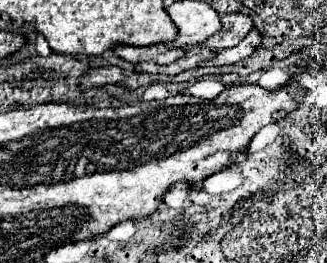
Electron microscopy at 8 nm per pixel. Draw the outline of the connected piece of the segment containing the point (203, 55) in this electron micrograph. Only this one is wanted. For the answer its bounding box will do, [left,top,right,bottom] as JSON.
[138,46,216,76]

